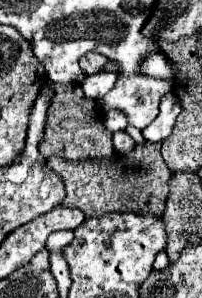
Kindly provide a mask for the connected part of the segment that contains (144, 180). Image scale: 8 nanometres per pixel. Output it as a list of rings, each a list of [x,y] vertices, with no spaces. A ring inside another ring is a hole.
[[[150,142],[148,146],[136,146],[132,154],[116,156],[116,162],[66,162],[64,158],[48,158],[46,164],[66,184],[62,206],[80,208],[86,218],[100,218],[112,212],[152,214],[156,218],[164,214],[172,172],[160,154],[160,144]]]

